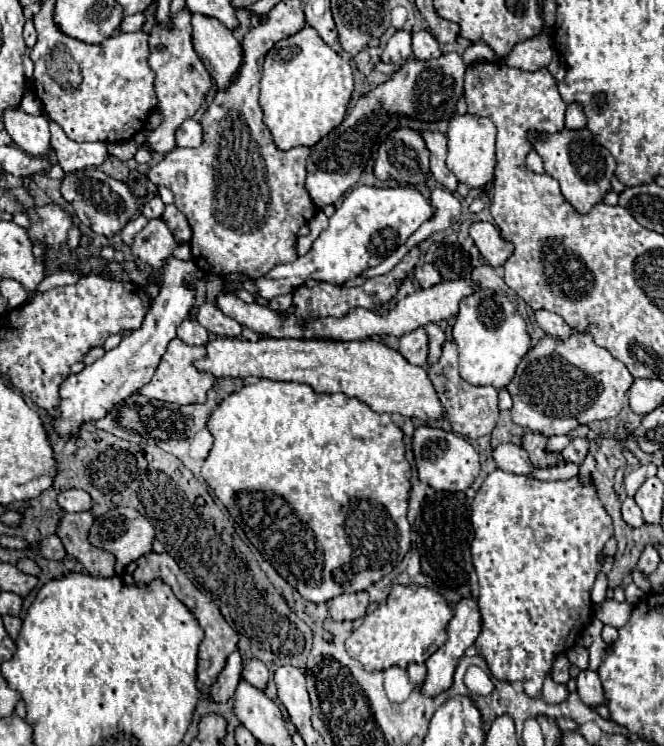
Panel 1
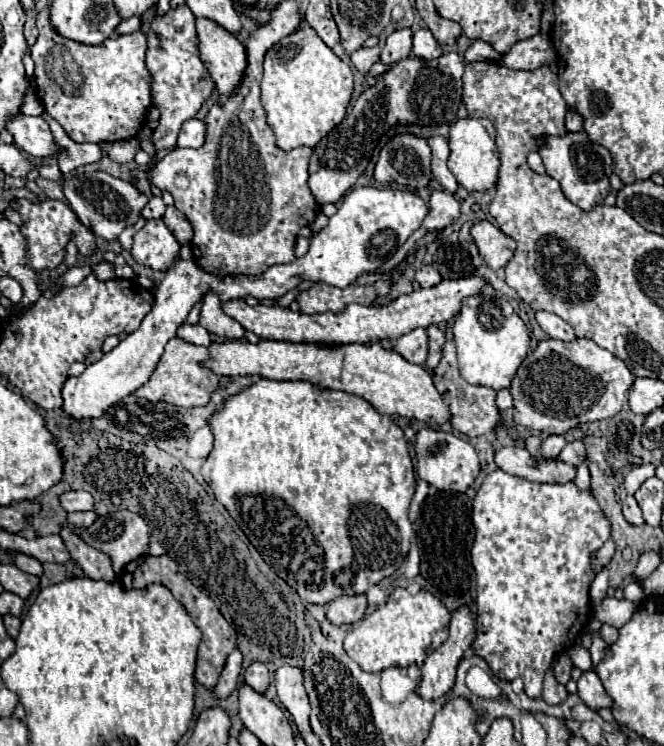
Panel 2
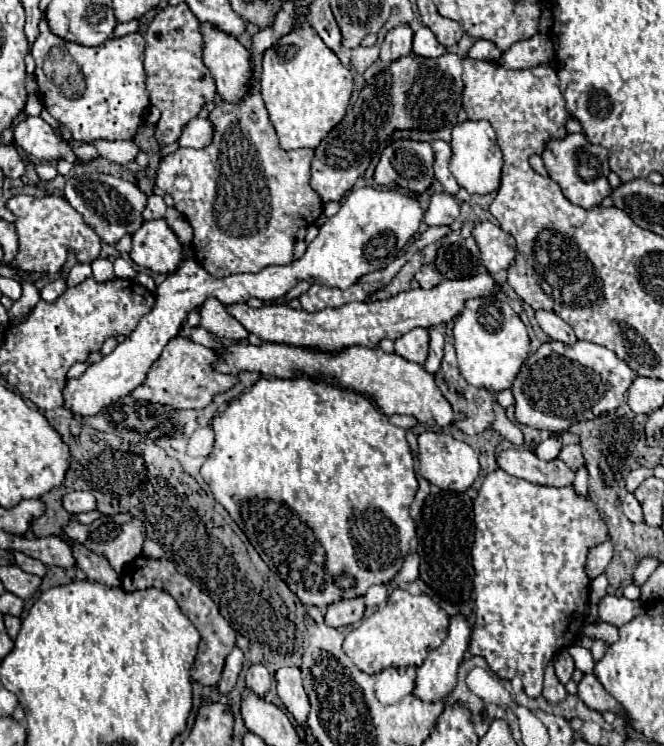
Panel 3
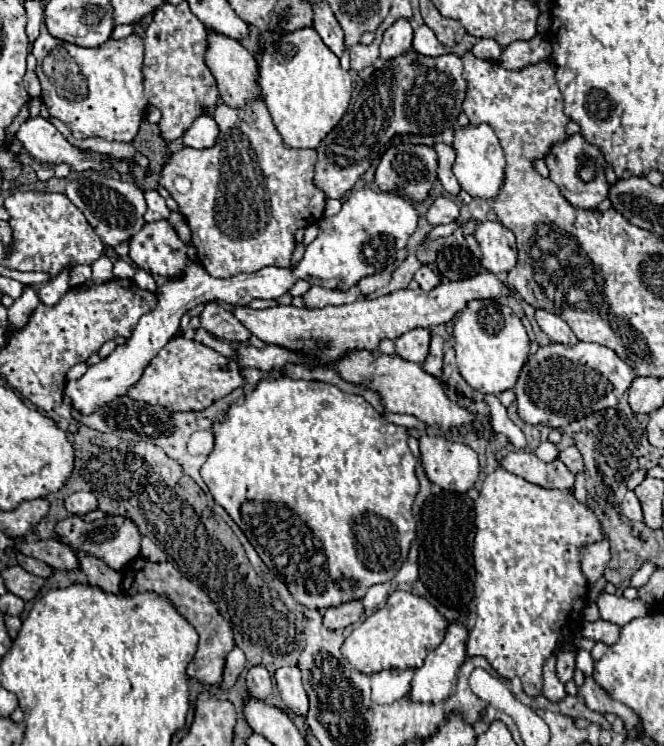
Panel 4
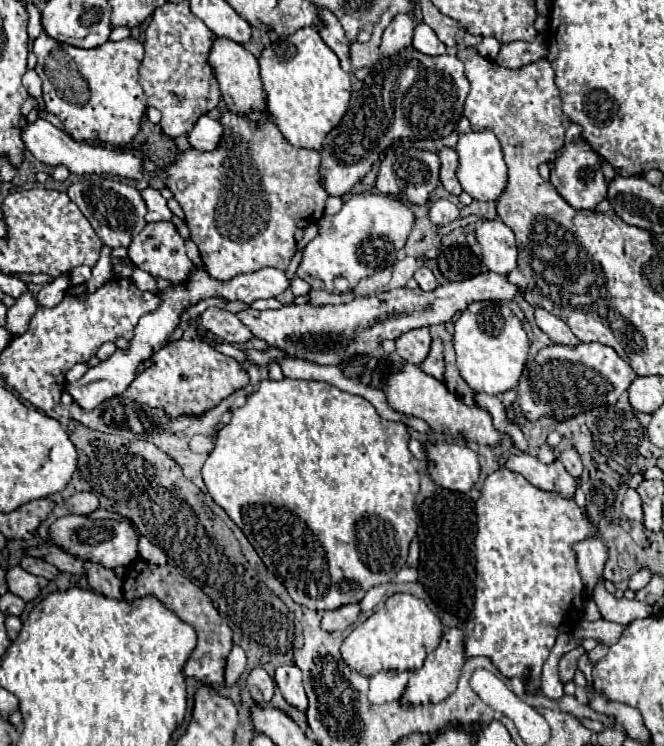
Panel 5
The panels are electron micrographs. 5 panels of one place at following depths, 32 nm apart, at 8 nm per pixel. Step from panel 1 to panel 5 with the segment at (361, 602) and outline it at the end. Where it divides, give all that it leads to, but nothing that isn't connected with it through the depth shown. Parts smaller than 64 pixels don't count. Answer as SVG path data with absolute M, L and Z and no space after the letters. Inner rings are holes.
M346 604L342 608L328 610L322 614L322 628L326 632L344 632L358 620L358 614L360 614L358 604Z

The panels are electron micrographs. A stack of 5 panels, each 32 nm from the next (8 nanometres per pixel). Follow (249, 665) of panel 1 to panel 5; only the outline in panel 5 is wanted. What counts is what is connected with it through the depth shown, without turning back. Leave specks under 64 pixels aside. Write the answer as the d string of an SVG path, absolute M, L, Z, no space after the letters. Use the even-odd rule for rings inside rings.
M254 668L250 672L250 676L248 676L248 690L250 690L250 694L252 694L256 704L262 706L262 704L270 702L272 696L274 696L274 688L276 688L276 684L274 684L274 680L270 678L270 674L266 670Z

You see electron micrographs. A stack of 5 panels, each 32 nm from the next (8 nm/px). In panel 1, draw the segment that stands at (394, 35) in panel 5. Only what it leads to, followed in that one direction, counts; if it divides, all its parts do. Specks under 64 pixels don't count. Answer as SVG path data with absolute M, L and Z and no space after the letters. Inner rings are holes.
M398 30L386 44L382 52L382 62L402 64L412 56L412 34L406 30Z

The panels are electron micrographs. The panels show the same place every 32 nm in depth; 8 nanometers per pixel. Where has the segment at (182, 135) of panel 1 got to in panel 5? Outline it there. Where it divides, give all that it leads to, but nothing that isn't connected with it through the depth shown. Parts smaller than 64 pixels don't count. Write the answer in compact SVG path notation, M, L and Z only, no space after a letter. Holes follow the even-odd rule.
M202 116L196 126L192 128L192 132L188 134L188 142L192 144L192 148L202 150L202 152L210 152L218 148L218 142L222 138L222 124L210 116Z

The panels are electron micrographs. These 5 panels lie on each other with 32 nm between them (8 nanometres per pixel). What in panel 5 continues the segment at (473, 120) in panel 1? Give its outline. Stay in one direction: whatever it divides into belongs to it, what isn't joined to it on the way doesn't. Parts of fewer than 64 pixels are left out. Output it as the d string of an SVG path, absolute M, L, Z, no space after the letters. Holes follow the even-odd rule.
M480 130L480 132L468 132L468 134L460 134L456 152L460 156L460 168L458 168L458 180L464 188L464 192L468 192L474 200L480 202L496 202L502 192L506 190L506 164L502 160L502 152L500 152L500 144L494 136L494 132L490 130Z

